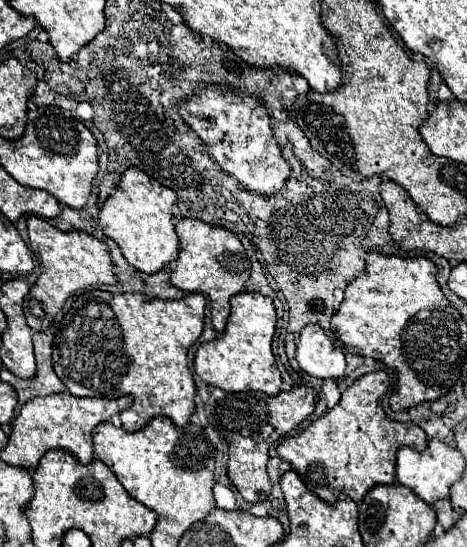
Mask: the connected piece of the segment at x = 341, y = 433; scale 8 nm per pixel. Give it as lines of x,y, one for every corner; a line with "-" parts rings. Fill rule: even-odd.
373,371
351,383
341,401
315,419
299,435
285,437
277,445
281,459
289,461
299,473
303,483
311,493
327,503
337,501
339,493
347,493
355,503
359,503
367,489
379,483
391,485
395,481
395,455
403,445
425,449
427,435
421,427
413,423
399,423
385,415
381,407
383,391
389,387
389,377
385,371

